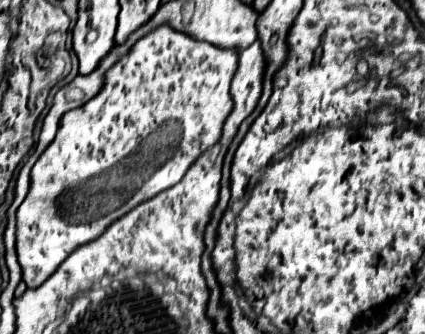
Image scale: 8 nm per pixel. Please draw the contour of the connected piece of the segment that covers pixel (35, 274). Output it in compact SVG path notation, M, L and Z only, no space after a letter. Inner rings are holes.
M160 26L138 40L120 62L106 72L106 82L98 96L62 116L54 142L32 168L30 192L16 214L16 250L28 288L38 288L46 282L78 246L96 240L112 222L140 202L178 184L188 166L220 140L222 124L232 110L228 88L238 66L234 50L222 50L208 42L192 40L170 26ZM170 140L178 140L174 154Z

